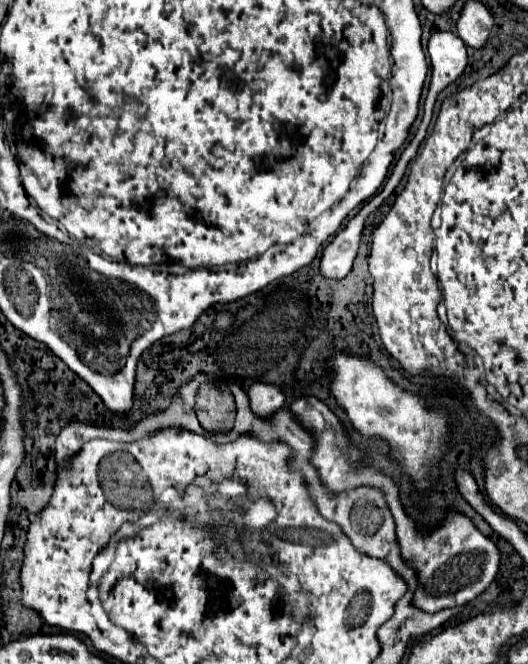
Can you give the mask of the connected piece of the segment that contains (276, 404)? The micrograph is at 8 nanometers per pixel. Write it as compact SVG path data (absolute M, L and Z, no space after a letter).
M262 382L252 384L248 398L250 398L252 412L262 420L270 418L282 406L286 406L286 398L284 398L282 390L278 386L272 386L272 384L262 384Z

